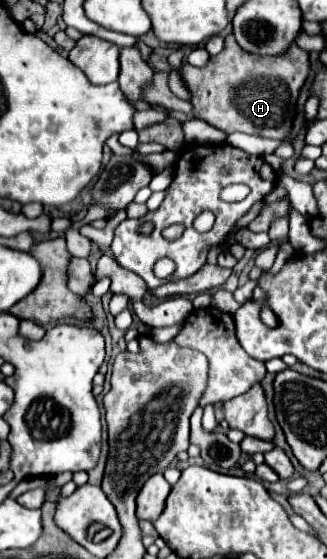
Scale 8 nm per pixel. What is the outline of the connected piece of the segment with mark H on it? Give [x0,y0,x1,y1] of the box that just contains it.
[181,34,309,140]

